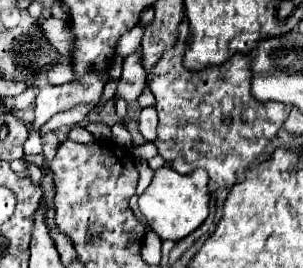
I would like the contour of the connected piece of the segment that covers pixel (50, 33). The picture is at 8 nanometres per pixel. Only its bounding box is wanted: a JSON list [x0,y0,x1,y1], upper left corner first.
[42,17,72,57]

